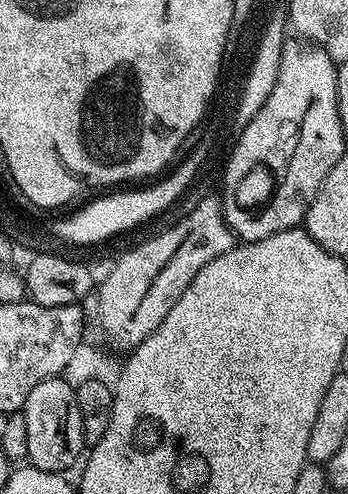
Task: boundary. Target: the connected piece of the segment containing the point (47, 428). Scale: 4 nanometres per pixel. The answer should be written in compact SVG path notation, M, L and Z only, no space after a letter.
M63 377L47 379L34 385L34 389L30 389L30 397L26 397L22 413L26 417L27 462L31 466L64 473L67 467L75 465L80 454L80 458L85 454L82 413L78 413L76 388Z

